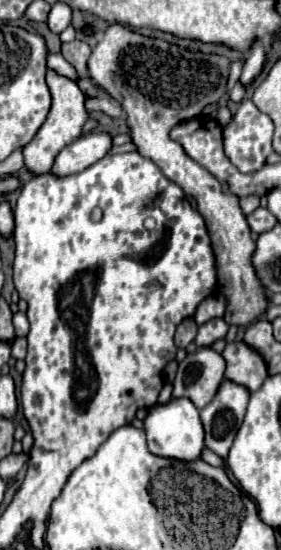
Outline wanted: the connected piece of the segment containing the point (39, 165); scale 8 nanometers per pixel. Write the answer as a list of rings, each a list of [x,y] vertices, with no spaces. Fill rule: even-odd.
[[[48,71],[46,73],[46,83],[48,83],[48,89],[50,89],[50,95],[52,95],[52,107],[50,107],[50,113],[44,121],[44,125],[38,129],[38,133],[34,135],[34,139],[22,149],[22,155],[24,155],[24,167],[34,173],[34,175],[44,175],[44,173],[50,173],[52,165],[54,165],[54,159],[56,155],[72,141],[76,141],[80,135],[82,135],[82,127],[84,123],[88,121],[88,111],[84,107],[84,93],[80,91],[80,87],[66,79],[66,77],[60,77],[56,75],[54,71]]]

